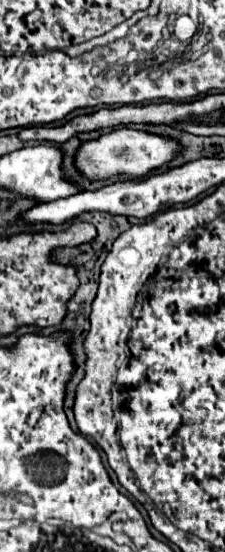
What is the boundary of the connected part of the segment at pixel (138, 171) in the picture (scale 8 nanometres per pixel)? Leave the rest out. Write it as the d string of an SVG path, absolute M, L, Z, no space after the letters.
M119 128L119 130L113 130L111 134L103 134L101 138L93 140L93 142L85 142L79 148L75 162L77 162L79 170L91 180L101 180L101 178L119 176L119 174L129 174L129 176L141 178L147 172L167 164L179 152L181 152L181 146L171 138L153 136L153 134L147 134L141 130L133 130L133 128Z

